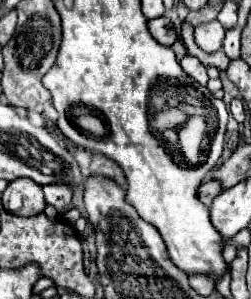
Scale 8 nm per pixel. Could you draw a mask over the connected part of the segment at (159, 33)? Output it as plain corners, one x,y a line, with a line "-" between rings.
161,16
161,18
155,18
155,20
149,20
147,26
149,26
151,36
153,36
159,44
163,44
163,46
171,46
171,44
179,38
175,26
171,24
171,20
169,20
167,16

